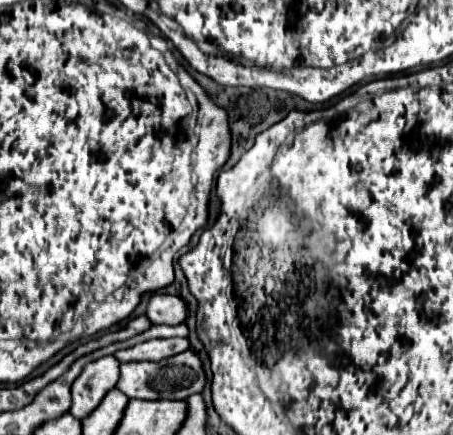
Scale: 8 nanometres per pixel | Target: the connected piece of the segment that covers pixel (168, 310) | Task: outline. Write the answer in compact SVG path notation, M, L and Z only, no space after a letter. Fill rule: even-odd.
M155 293L149 301L147 317L153 325L179 325L187 319L187 303L177 295Z

